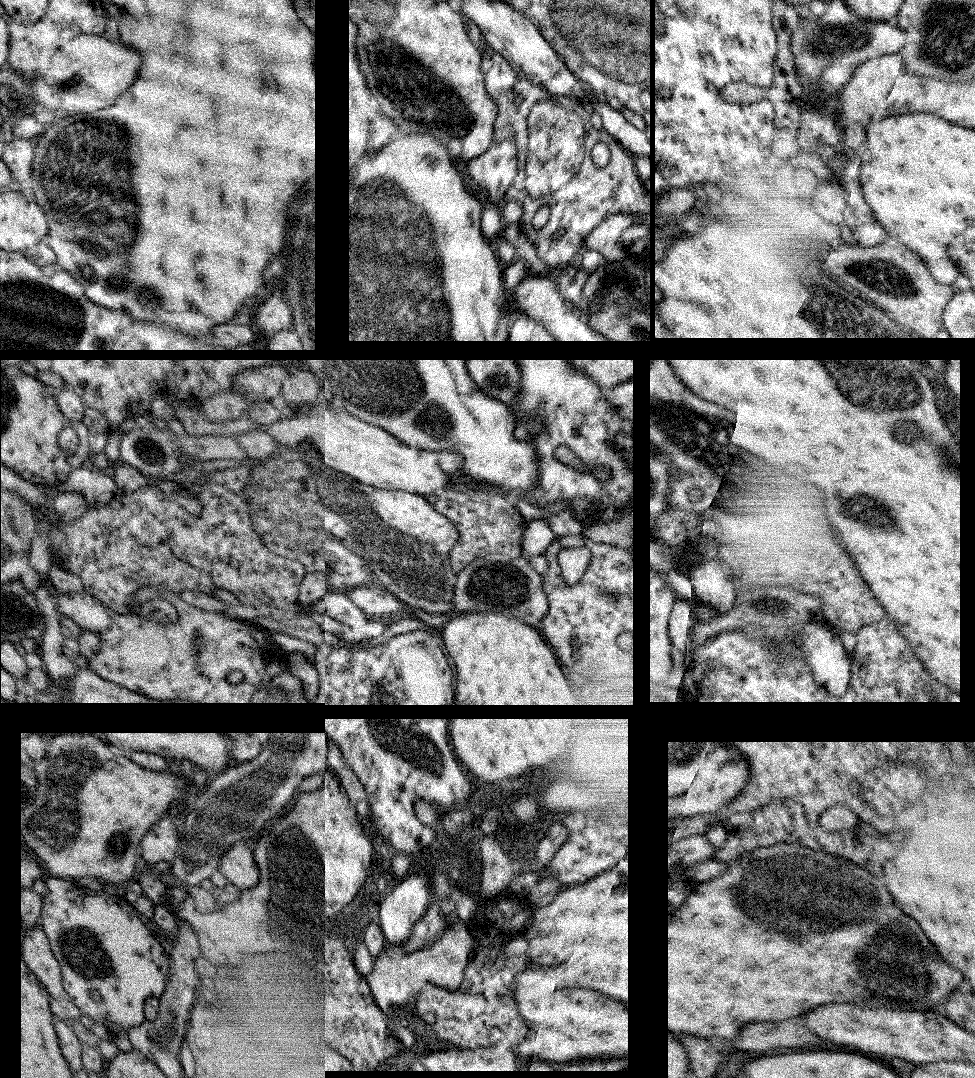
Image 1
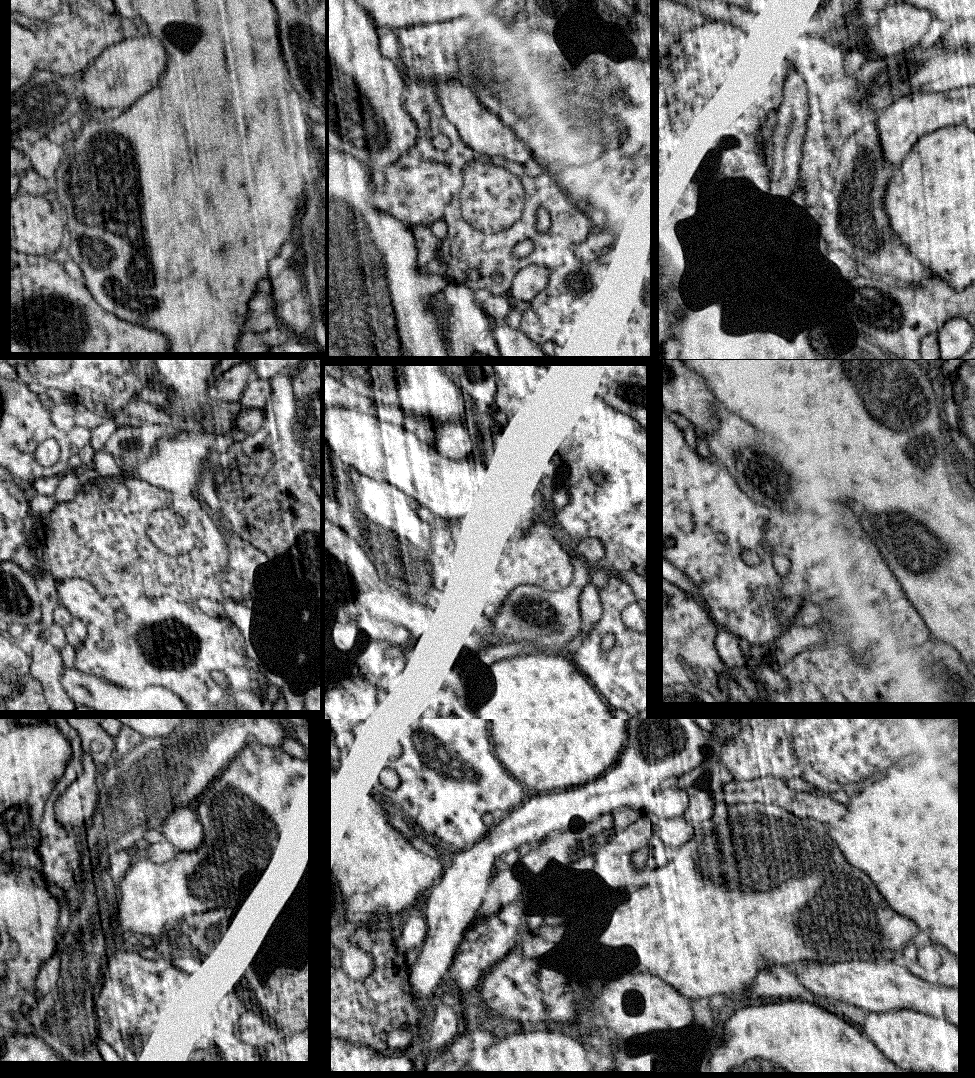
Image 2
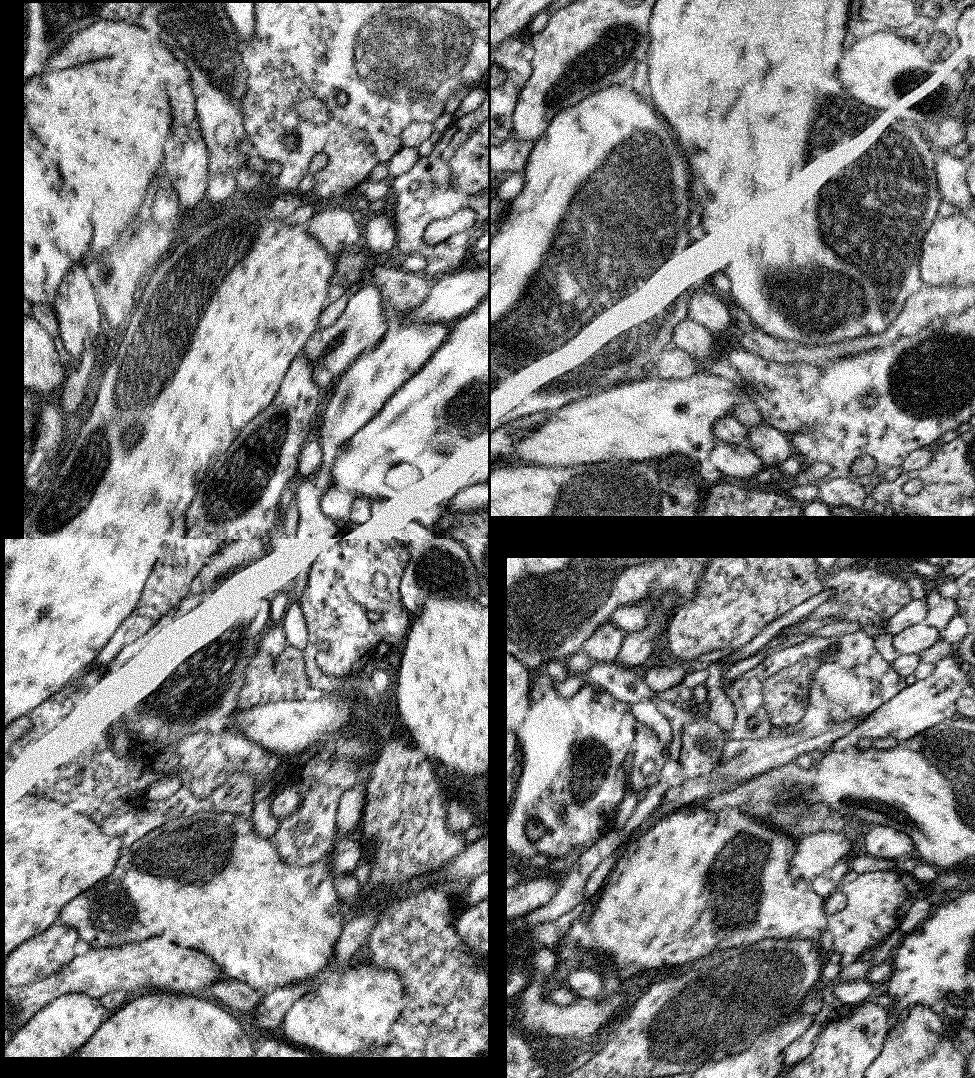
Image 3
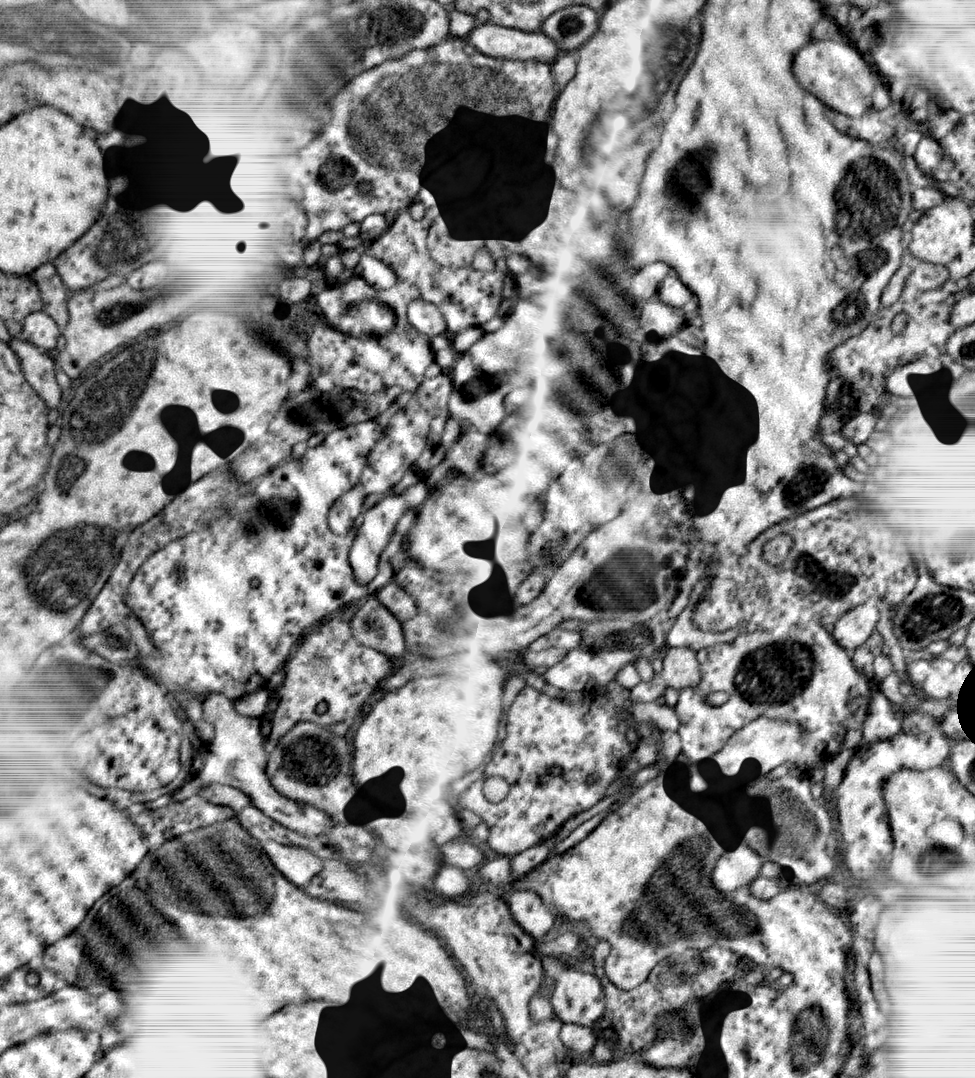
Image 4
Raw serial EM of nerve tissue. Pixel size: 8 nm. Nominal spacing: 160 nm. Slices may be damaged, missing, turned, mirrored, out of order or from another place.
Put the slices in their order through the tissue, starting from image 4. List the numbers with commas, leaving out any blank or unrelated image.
4, 2, 1, 3

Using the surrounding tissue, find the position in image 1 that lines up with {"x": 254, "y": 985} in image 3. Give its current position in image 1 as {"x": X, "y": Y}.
{"x": 708, "y": 1019}

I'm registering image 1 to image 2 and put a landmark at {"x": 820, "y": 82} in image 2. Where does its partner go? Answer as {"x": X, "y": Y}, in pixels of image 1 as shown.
{"x": 814, "y": 27}

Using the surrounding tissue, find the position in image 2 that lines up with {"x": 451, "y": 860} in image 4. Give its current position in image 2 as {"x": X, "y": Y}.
{"x": 534, "y": 858}

